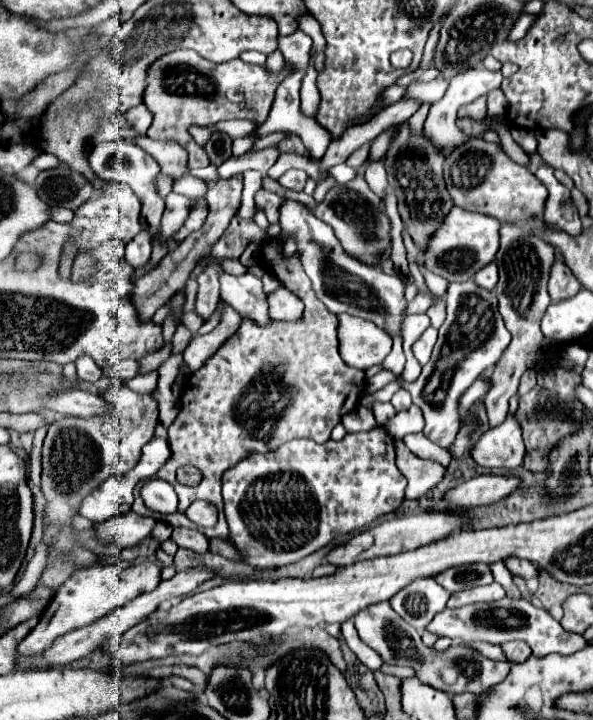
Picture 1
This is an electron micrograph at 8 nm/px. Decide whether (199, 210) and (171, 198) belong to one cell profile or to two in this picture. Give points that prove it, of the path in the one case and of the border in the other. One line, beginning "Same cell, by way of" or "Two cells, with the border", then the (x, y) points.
Two cells, with the border (181, 242), (177, 242), (175, 238), (176, 233), (186, 222), (195, 200)

